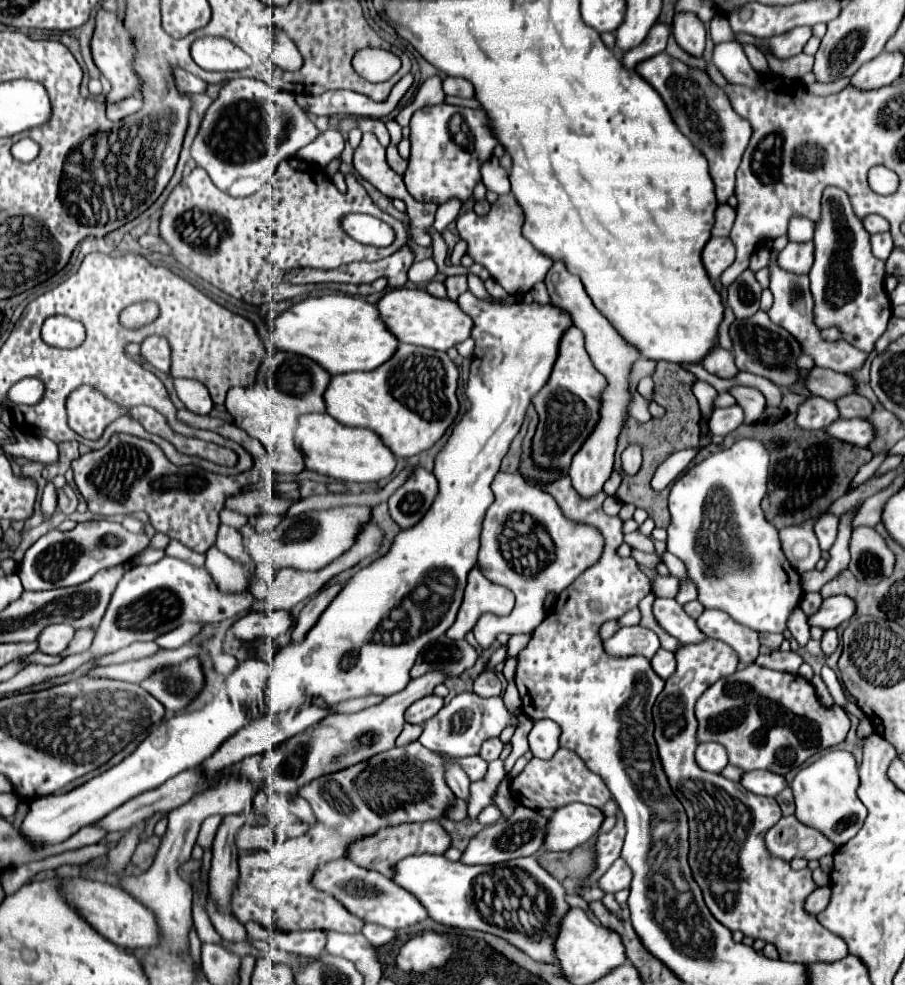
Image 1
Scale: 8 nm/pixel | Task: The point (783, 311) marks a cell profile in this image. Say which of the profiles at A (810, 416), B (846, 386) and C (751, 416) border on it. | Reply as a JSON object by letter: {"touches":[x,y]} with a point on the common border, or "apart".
{"A":"apart","B":{"touches":[831,369]},"C":"apart"}

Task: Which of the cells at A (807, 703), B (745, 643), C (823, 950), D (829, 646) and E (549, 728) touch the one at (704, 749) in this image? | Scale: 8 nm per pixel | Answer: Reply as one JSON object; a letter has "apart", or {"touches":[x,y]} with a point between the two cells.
{"A":{"touches":[720,744]},"B":"apart","C":{"touches":[698,763]},"D":"apart","E":"apart"}

